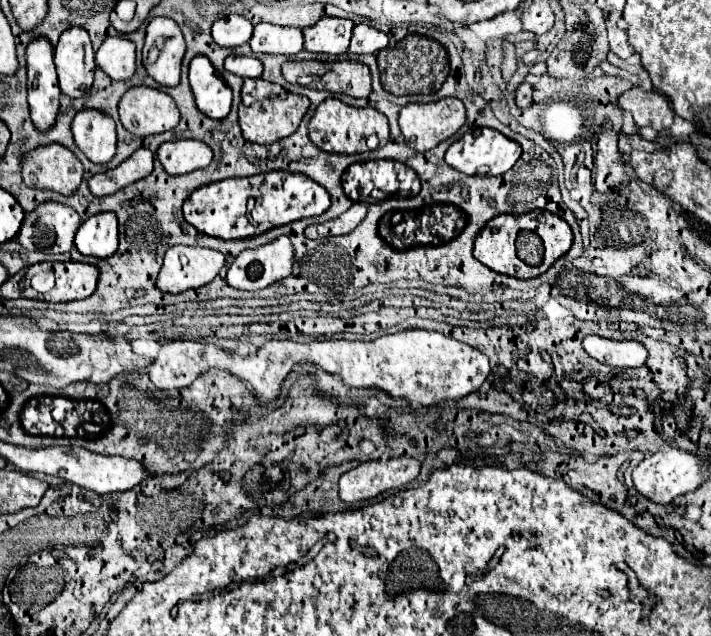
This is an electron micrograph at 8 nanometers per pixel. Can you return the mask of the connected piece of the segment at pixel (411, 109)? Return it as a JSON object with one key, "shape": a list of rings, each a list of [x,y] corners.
{"shape":[[[456,98],[430,104],[406,104],[400,110],[398,122],[406,144],[418,152],[426,152],[460,130],[466,122],[466,110]]]}

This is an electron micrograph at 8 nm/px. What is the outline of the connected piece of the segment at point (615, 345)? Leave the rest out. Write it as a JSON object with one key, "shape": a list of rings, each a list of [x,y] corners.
{"shape":[[[586,336],[584,350],[594,360],[616,368],[638,368],[638,366],[644,366],[648,358],[646,348],[634,340],[614,342],[600,336]]]}

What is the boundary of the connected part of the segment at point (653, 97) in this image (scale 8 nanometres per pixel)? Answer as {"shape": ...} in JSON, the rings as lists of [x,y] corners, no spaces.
{"shape":[[[632,88],[620,96],[618,106],[624,112],[632,114],[636,128],[650,126],[656,132],[660,132],[670,128],[674,120],[672,106],[668,98],[660,92],[644,92],[640,88]]]}

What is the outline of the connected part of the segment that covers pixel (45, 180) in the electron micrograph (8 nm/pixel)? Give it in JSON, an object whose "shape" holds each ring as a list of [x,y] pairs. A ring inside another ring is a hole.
{"shape":[[[50,144],[48,148],[36,148],[32,156],[24,156],[22,178],[30,188],[72,196],[82,182],[82,164],[68,148]]]}

